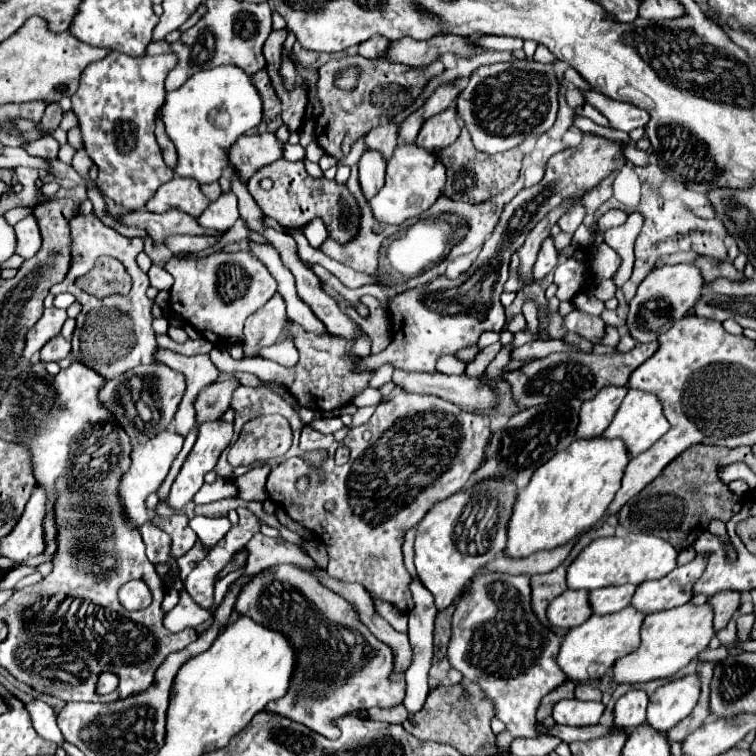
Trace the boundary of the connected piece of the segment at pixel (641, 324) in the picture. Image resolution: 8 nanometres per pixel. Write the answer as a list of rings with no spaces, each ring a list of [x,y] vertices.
[[[679,263],[679,265],[665,265],[653,269],[643,283],[639,285],[635,297],[629,303],[629,315],[627,315],[627,329],[629,333],[645,343],[645,341],[657,341],[657,337],[673,327],[675,321],[683,319],[689,309],[697,303],[703,289],[703,277],[697,267],[691,263]]]

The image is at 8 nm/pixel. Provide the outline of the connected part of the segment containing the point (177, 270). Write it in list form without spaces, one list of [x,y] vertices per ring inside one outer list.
[[[247,251],[239,253],[211,253],[203,259],[177,259],[171,257],[165,269],[173,275],[175,283],[171,287],[169,307],[173,313],[181,315],[189,321],[195,329],[203,333],[215,347],[229,347],[241,345],[243,337],[243,323],[245,319],[261,309],[271,295],[277,291],[277,281],[271,277],[267,267]]]

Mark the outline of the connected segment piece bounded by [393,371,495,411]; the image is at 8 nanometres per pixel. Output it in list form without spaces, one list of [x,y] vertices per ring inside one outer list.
[[[395,371],[393,383],[409,393],[435,395],[447,399],[465,409],[487,409],[495,401],[495,393],[491,387],[481,387],[477,379],[467,379],[465,375],[419,375]]]

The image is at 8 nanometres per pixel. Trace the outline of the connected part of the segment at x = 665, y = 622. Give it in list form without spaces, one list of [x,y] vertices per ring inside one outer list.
[[[685,603],[675,609],[659,611],[653,615],[647,615],[641,625],[641,643],[635,651],[625,655],[623,659],[617,659],[611,669],[611,681],[617,685],[623,683],[645,683],[661,677],[673,677],[677,671],[689,665],[689,661],[709,645],[711,637],[715,635],[713,629],[713,611],[709,603],[705,605],[691,605]]]

